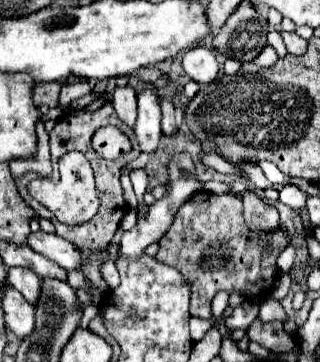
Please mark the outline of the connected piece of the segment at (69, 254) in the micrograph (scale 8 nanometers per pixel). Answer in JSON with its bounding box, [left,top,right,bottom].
[27,232,81,270]

